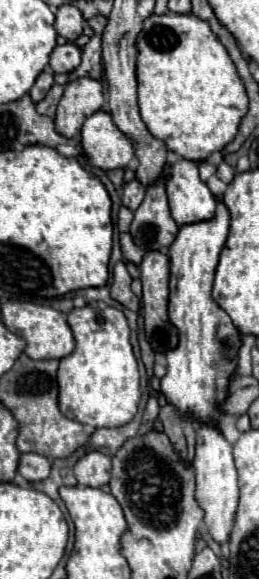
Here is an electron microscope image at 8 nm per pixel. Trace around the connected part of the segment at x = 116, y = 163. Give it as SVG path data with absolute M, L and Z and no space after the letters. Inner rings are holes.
M99 111L83 123L81 147L89 157L89 165L103 171L125 169L135 155L133 141L123 135L107 111Z

